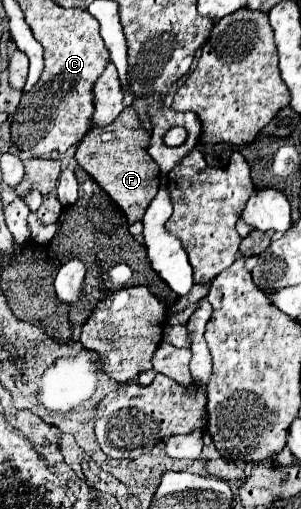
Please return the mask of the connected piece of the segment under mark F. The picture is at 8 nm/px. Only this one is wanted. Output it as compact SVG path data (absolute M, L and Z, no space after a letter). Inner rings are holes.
M125 107L117 119L105 127L93 127L85 139L77 145L75 161L83 167L99 187L123 209L129 225L143 219L143 213L159 189L159 167L147 153L151 141L151 131L139 125L137 111Z

